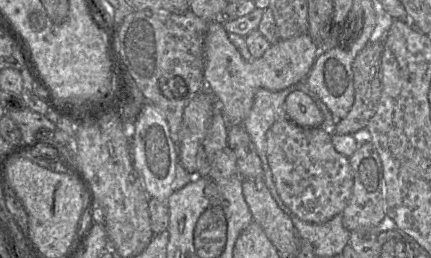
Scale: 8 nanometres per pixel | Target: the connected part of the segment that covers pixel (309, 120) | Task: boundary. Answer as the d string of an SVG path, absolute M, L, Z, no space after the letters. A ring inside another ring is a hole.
M301 90L291 92L284 105L287 118L301 127L325 125L325 118L312 97Z

